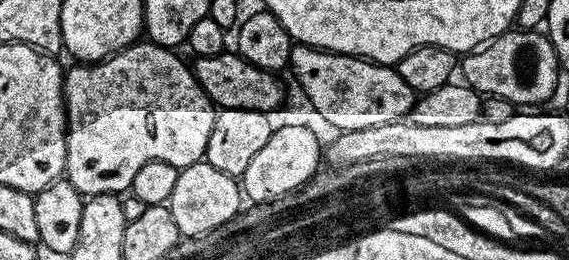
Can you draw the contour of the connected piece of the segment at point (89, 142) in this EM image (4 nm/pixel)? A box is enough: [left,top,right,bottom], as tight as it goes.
[64,41,217,197]

